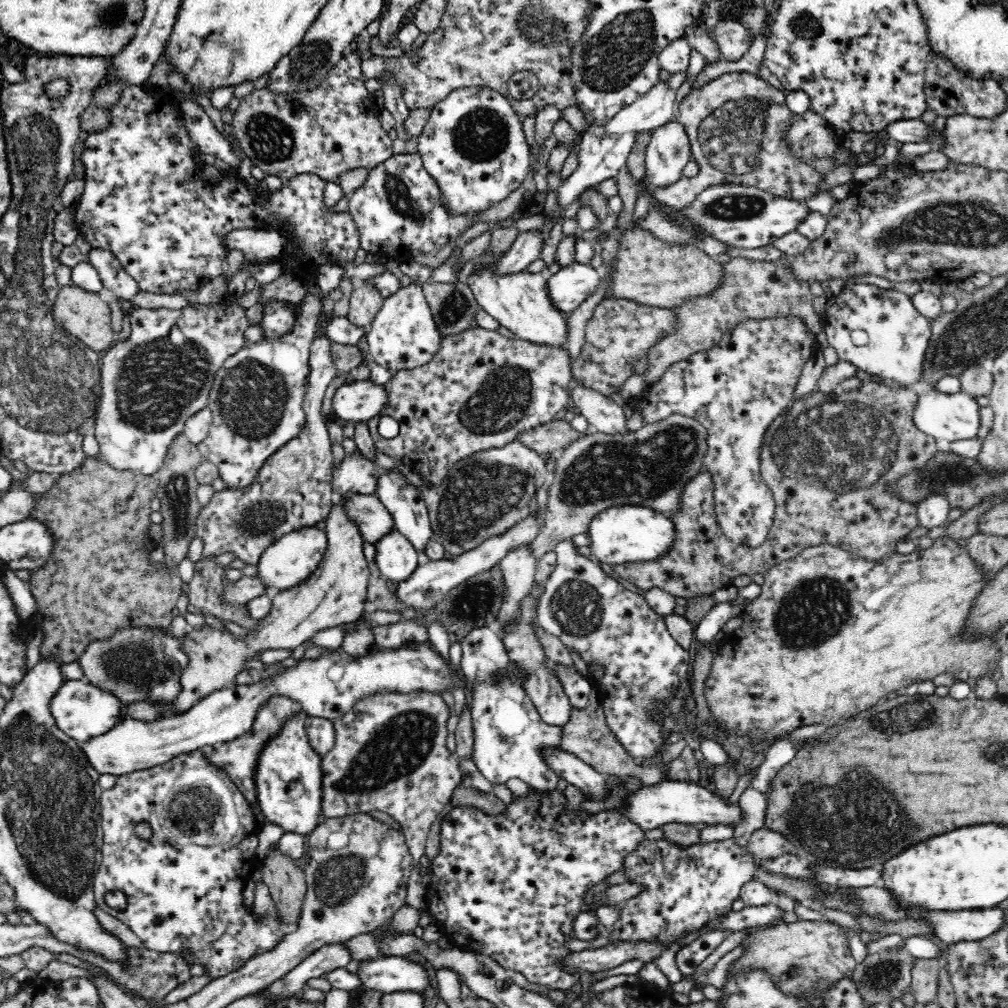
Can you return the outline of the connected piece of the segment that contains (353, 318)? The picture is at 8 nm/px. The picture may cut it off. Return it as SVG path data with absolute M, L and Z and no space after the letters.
M369 279L355 282L350 294L350 312L347 319L352 325L370 327L382 308L384 299Z

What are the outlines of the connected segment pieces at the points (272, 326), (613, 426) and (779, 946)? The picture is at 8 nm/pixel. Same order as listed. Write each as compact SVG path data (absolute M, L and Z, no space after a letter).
M284 300L270 301L262 311L262 320L256 329L261 330L262 338L272 340L288 334L301 313L299 303Z
M579 383L569 391L569 396L573 400L573 406L589 422L586 432L627 433L626 419L629 416L627 407L622 407L596 389Z
M826 918L791 923L781 921L779 925L766 930L754 928L745 944L745 954L733 962L729 969L744 972L750 968L765 968L777 988L788 994L824 990L836 980L851 976L857 967L843 926Z

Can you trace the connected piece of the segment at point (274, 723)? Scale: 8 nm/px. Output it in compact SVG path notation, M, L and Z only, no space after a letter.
M276 696L270 702L263 704L259 711L258 716L256 716L256 722L248 734L236 738L236 740L212 746L209 752L209 761L223 768L231 776L234 785L238 786L241 792L244 792L244 797L252 806L258 806L255 774L264 745L274 737L278 737L288 720L292 720L294 716L303 713L300 703L290 698L281 698L280 696Z

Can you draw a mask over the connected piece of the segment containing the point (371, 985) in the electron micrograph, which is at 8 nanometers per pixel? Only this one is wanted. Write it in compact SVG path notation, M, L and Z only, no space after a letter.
M399 956L360 960L356 975L360 979L359 989L372 993L386 994L398 990L420 993L430 984L426 966Z

